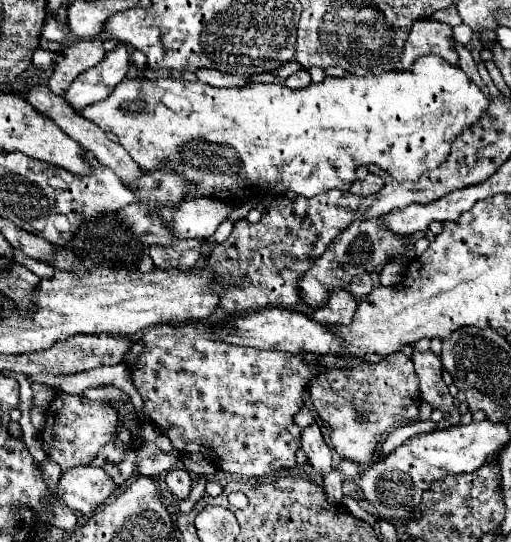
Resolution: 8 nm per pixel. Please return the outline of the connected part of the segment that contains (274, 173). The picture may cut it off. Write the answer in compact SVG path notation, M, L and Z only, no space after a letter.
M425 55L425 57L419 57L409 71L391 71L391 73L367 75L367 77L359 77L359 75L327 77L325 81L311 83L305 89L289 89L287 85L281 85L281 83L249 83L249 85L243 85L243 87L231 87L231 89L223 87L223 89L219 89L219 87L211 87L211 85L201 83L201 81L191 83L191 81L173 79L173 77L157 79L157 81L125 79L117 85L117 89L113 89L113 93L105 101L89 105L85 111L81 111L81 115L85 119L93 121L95 125L99 125L103 131L115 133L119 143L129 151L133 161L143 171L161 169L161 165L169 165L171 169L177 169L177 173L181 173L181 177L185 177L185 183L187 183L187 189L189 189L189 199L197 199L197 195L199 197L221 197L223 201L229 201L229 205L231 205L231 203L243 199L243 193L257 193L257 189L267 191L267 193L293 191L293 193L297 193L301 197L307 197L307 199L315 197L319 193L325 193L329 189L349 191L349 187L353 183L353 171L361 165L371 165L371 163L385 169L397 181L417 181L417 177L421 177L425 171L435 169L437 165L441 165L445 161L455 137L463 129L477 123L487 113L489 103L491 103L491 99L477 85L473 85L473 81L469 81L469 77L457 65L453 67L437 55Z

